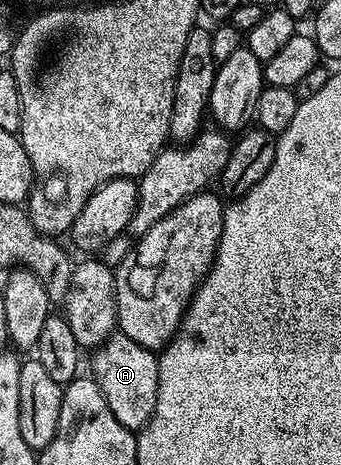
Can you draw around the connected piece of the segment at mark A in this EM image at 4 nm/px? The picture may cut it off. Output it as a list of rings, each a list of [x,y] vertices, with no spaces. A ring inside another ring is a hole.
[[[120,331],[111,333],[110,338],[97,349],[93,350],[92,357],[94,362],[91,363],[89,372],[94,378],[94,382],[100,387],[100,395],[104,395],[104,400],[108,402],[108,407],[124,427],[141,431],[150,421],[152,411],[156,407],[156,391],[158,390],[158,359],[155,350],[140,347],[128,335]]]

